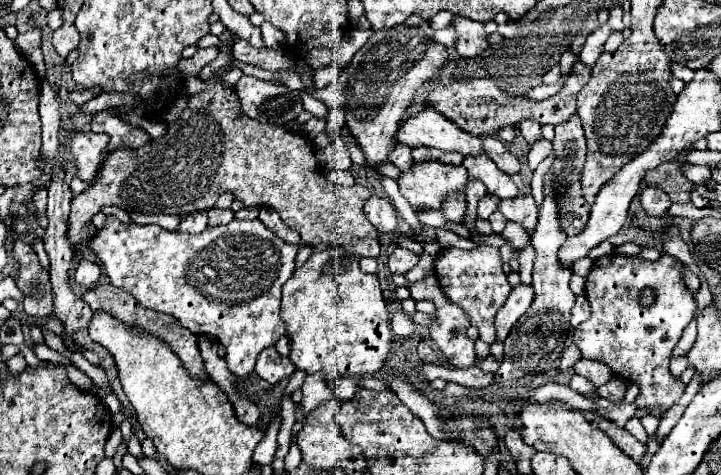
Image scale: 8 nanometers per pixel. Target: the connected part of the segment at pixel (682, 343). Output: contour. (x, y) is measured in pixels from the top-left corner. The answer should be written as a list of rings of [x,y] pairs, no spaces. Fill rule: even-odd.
[[[693,318],[693,320],[691,320],[691,324],[685,328],[685,332],[683,332],[681,340],[677,342],[677,348],[673,350],[673,356],[687,354],[687,352],[689,352],[689,348],[693,346],[695,338],[697,338],[697,318]]]

